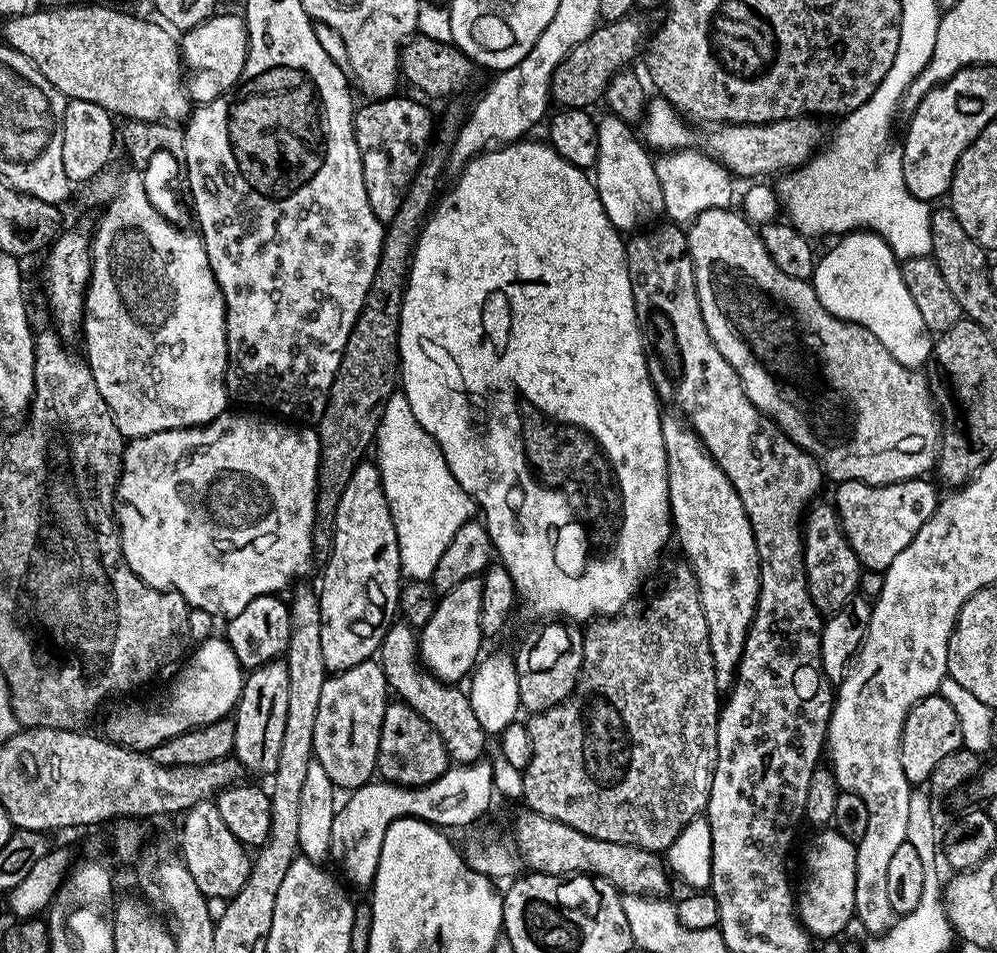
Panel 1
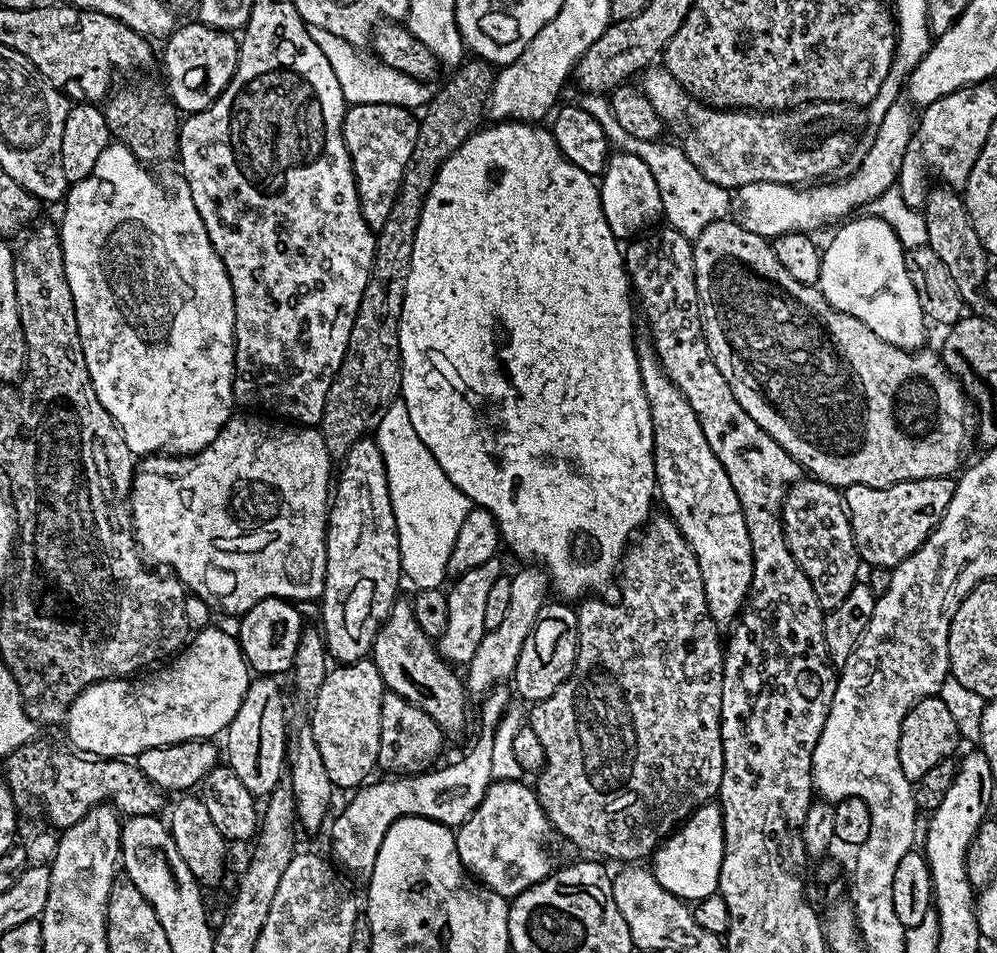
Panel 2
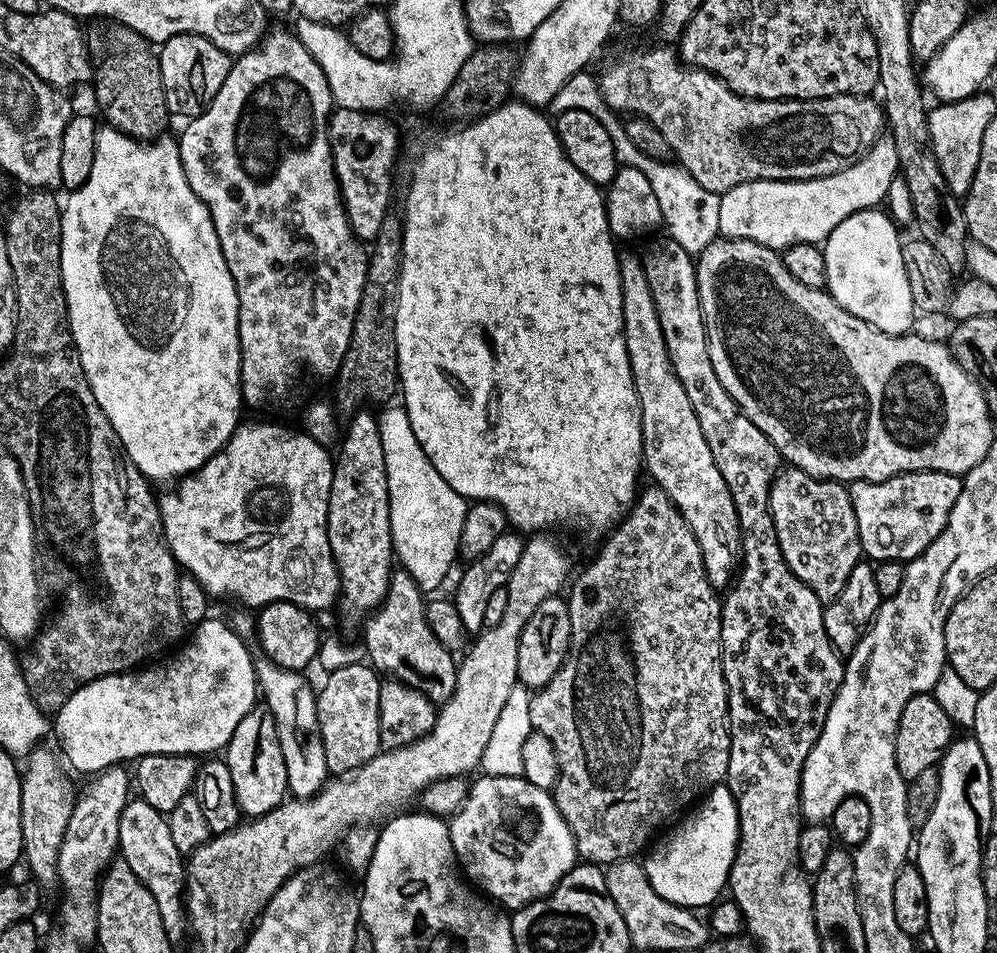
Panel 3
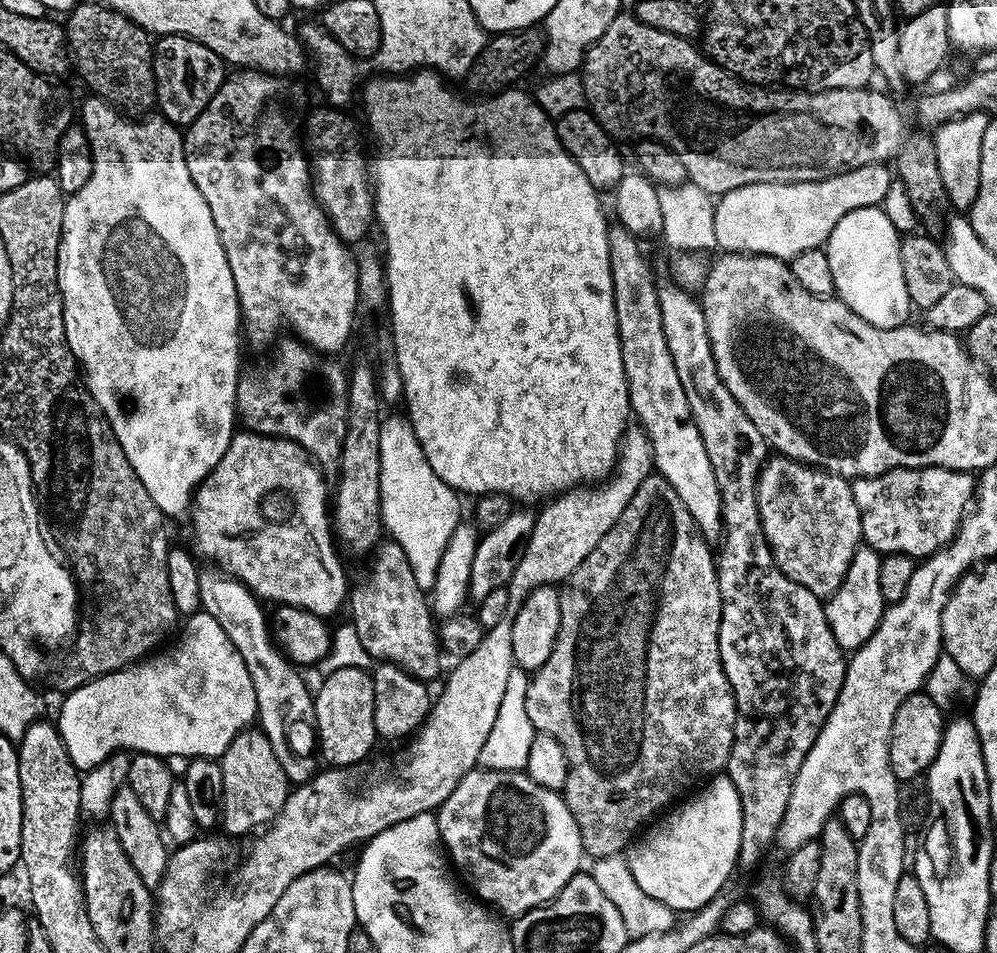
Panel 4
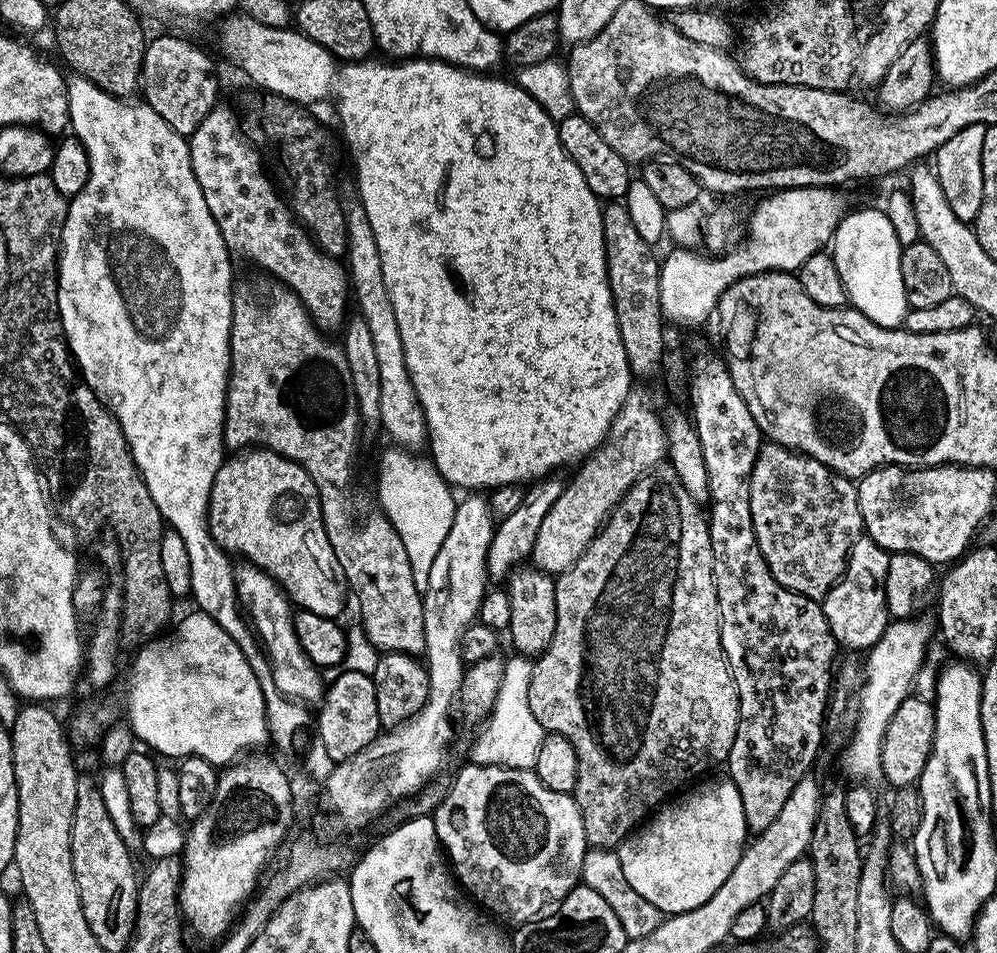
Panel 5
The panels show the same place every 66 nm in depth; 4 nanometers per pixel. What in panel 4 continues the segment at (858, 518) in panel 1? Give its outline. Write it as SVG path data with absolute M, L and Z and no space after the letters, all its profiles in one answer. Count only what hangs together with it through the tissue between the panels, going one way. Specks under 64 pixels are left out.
M892 468L881 476L851 481L860 511L863 543L875 552L901 552L913 558L933 556L956 536L974 500L977 477L953 468Z

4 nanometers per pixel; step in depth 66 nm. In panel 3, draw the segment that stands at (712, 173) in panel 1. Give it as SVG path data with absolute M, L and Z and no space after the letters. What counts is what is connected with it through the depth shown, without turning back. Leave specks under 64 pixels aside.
M585 70L574 74L574 78L570 78L570 82L566 82L566 86L558 90L558 94L554 94L551 111L559 114L566 110L586 110L586 114L594 114L594 118L598 118L598 122L606 126L610 142L614 142L617 161L623 167L637 168L642 170L642 174L646 174L650 186L654 189L654 195L658 198L658 210L662 210L662 224L667 235L687 252L698 254L706 250L706 246L710 246L710 242L714 242L721 235L718 224L719 195L706 190L706 186L699 184L679 163L665 162L642 154L642 150L638 150L638 146L634 146L634 142L630 142L630 137L626 135L624 120L606 106L600 94L597 77L590 73L591 71Z

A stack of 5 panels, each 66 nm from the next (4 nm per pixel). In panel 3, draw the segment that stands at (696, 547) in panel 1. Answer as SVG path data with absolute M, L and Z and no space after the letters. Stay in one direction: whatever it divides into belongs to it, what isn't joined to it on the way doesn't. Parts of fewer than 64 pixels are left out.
M628 252L620 256L620 285L626 354L630 358L630 374L634 378L634 390L638 394L640 403L640 421L644 439L643 467L647 475L649 472L656 479L653 480L655 487L666 490L666 494L670 494L682 518L686 518L686 526L690 526L702 550L702 562L708 581L717 590L727 589L737 575L738 557L741 555L742 533L734 498L726 486L726 478L722 478L722 470L718 470L714 462L714 454L706 442L706 434L702 434L702 426L698 426L698 414L694 414L694 406L690 406L686 386L678 382L678 374L674 374L672 369L670 354L666 350L666 338L662 334L662 322L658 322L658 310L654 306L654 294L650 294L650 282L646 282L646 272L637 253Z

